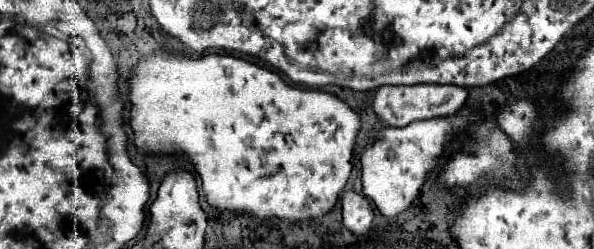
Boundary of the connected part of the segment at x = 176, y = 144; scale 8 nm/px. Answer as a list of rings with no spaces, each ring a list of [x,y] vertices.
[[[158,49],[156,53],[142,57],[138,65],[132,69],[132,75],[128,77],[128,91],[130,91],[130,127],[134,131],[136,147],[162,155],[162,153],[178,153],[184,155],[190,165],[194,165],[194,171],[202,179],[202,189],[206,195],[206,201],[210,207],[222,209],[222,211],[236,211],[236,213],[246,213],[256,219],[286,219],[286,221],[304,221],[304,219],[316,219],[326,213],[330,213],[338,201],[338,195],[346,187],[350,173],[352,173],[352,149],[356,143],[356,135],[360,131],[360,117],[356,111],[352,111],[344,101],[340,101],[336,95],[326,93],[326,91],[310,91],[310,89],[298,89],[294,85],[288,85],[278,73],[264,69],[252,61],[234,57],[234,55],[220,55],[220,53],[210,53],[202,57],[188,57],[184,53],[174,53],[174,51],[164,51]]]

